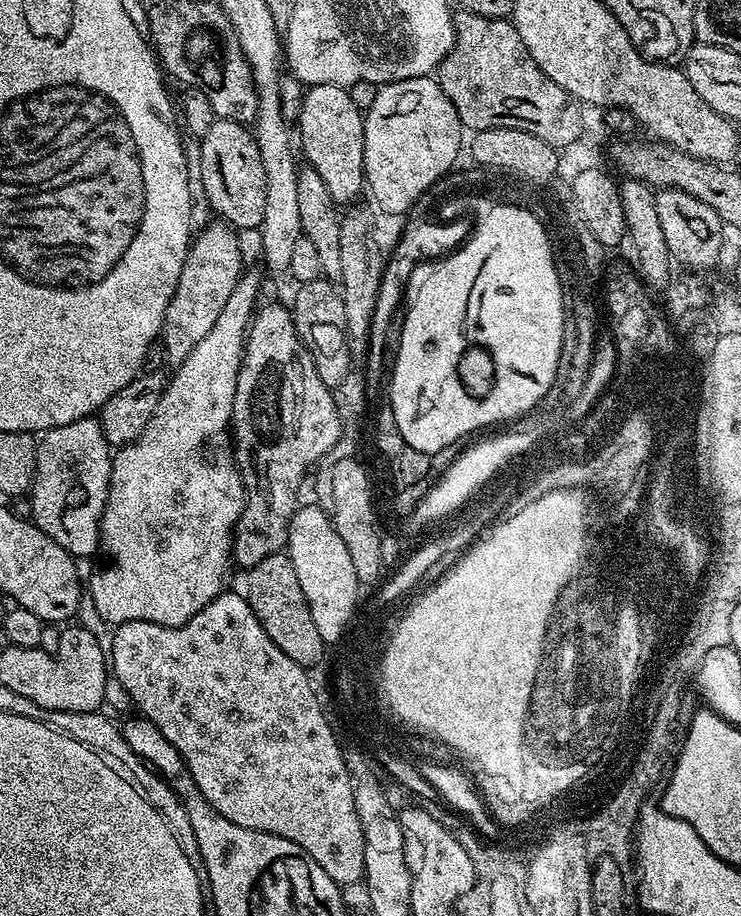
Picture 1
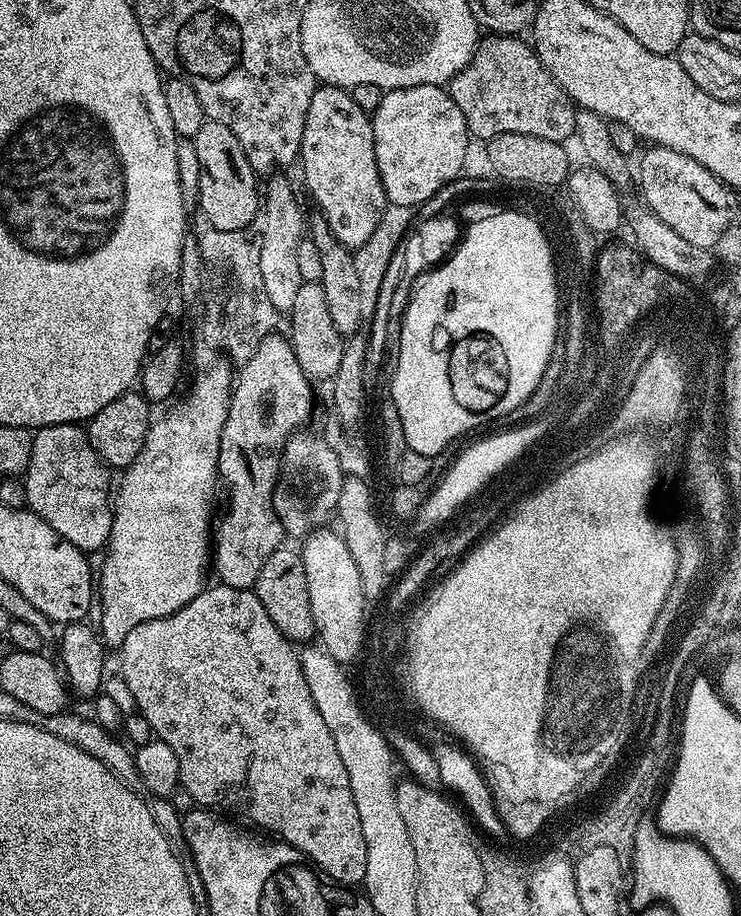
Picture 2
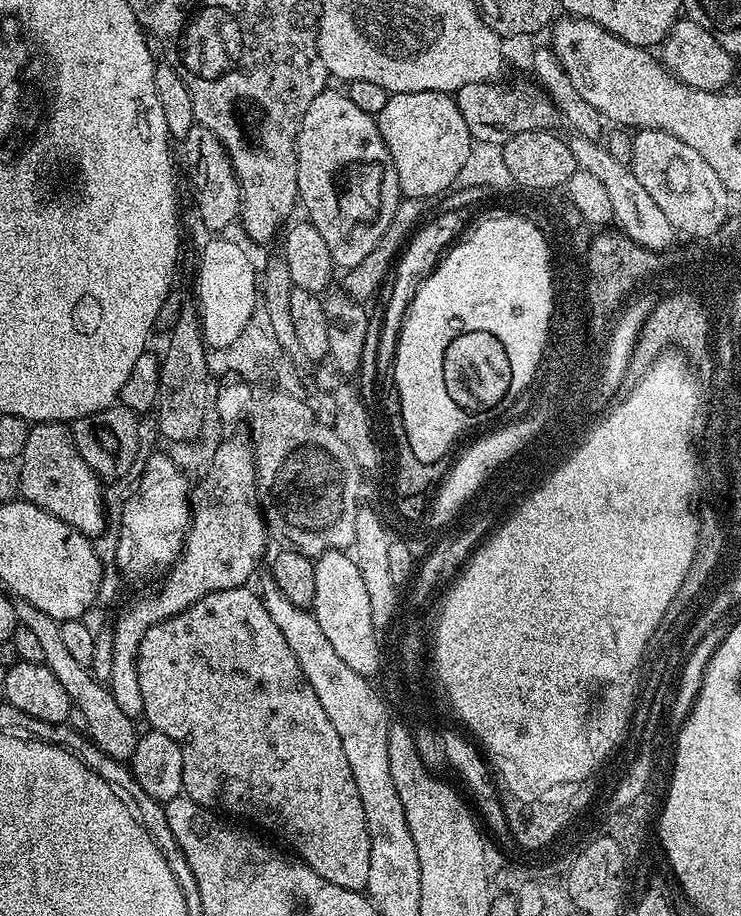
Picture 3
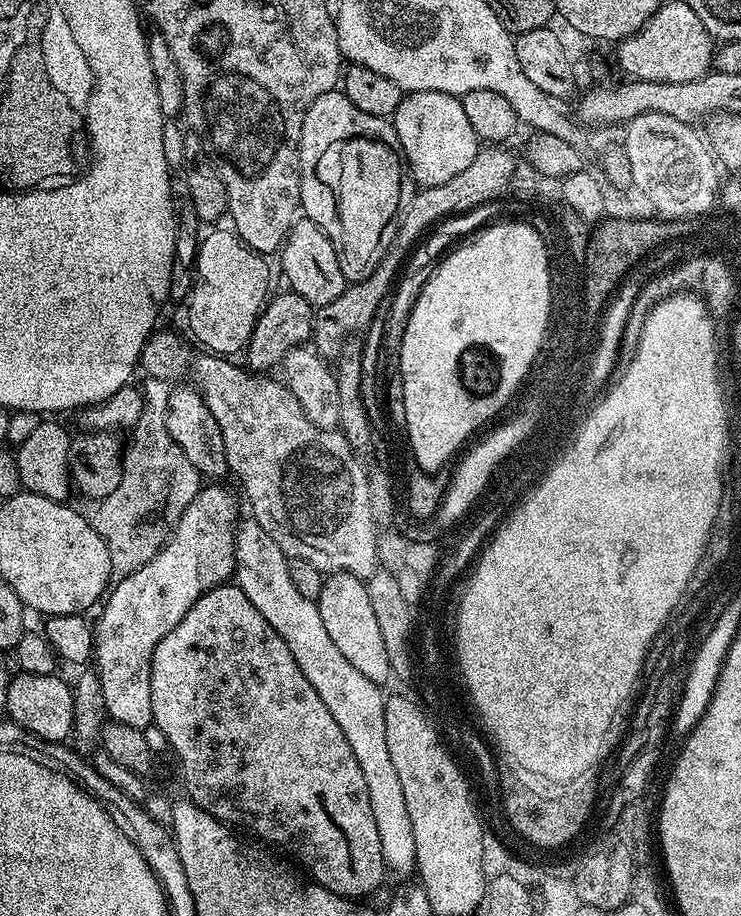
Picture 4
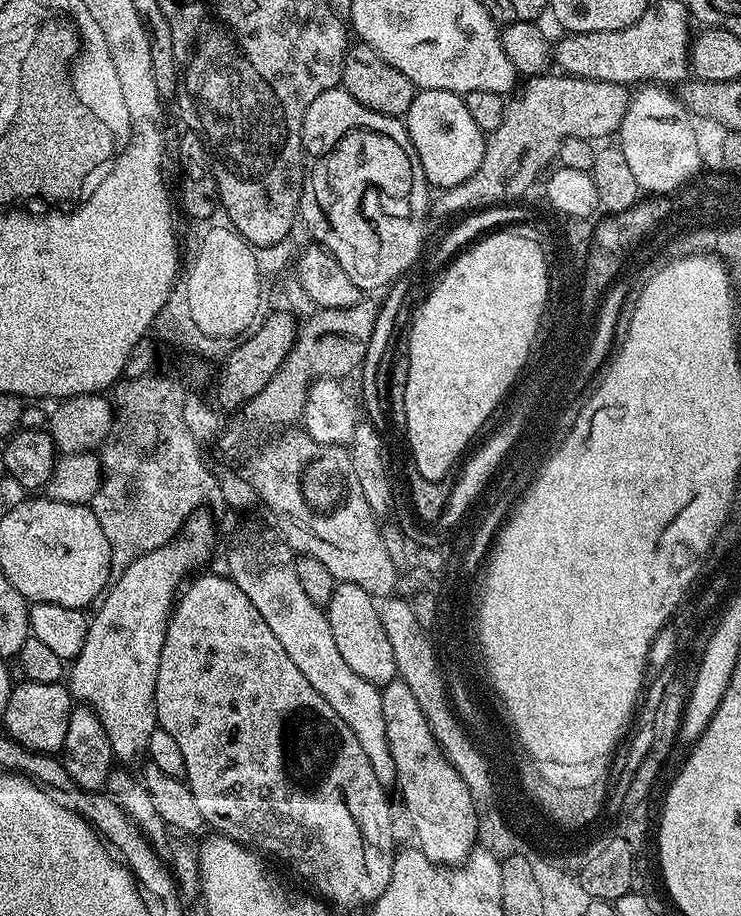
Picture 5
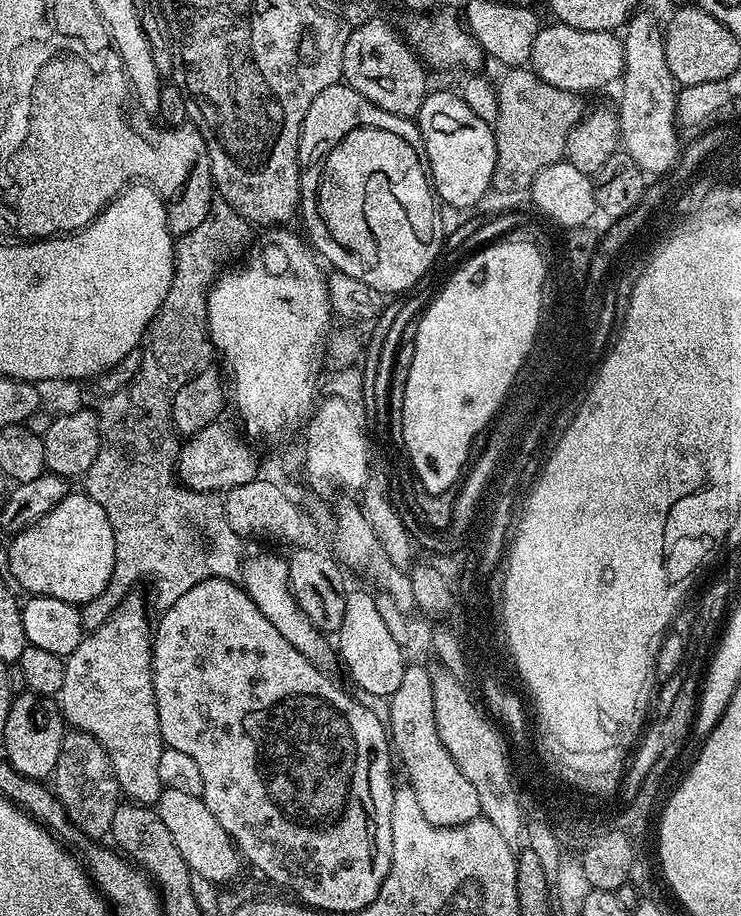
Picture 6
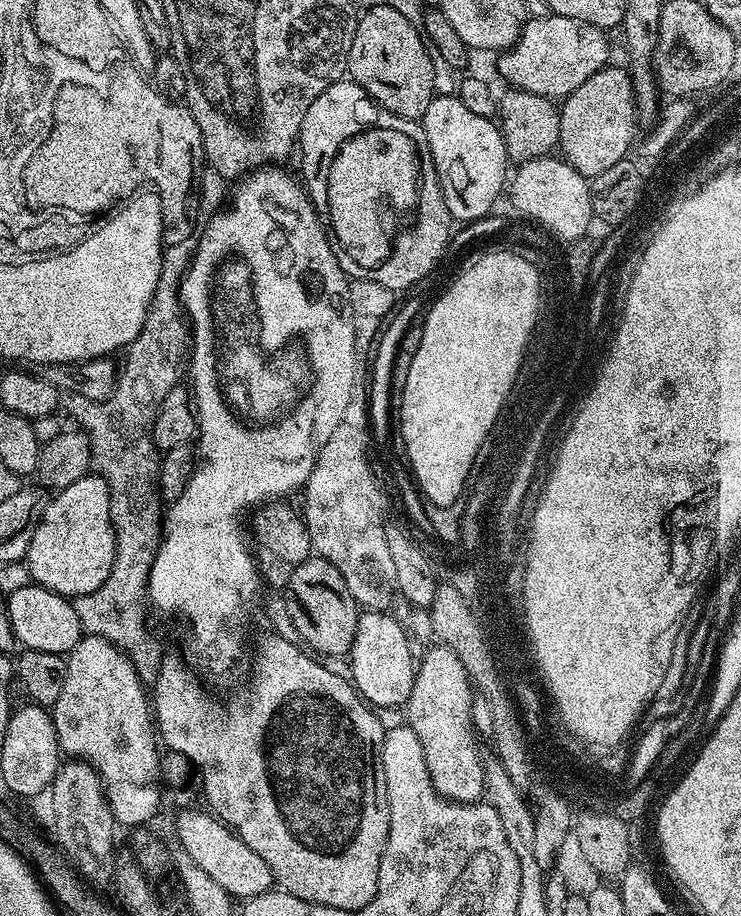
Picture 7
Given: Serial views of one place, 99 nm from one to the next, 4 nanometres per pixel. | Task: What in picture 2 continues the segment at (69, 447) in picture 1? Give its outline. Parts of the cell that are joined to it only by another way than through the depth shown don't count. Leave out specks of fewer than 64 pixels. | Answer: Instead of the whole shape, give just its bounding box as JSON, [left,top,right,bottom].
[22,424,113,554]

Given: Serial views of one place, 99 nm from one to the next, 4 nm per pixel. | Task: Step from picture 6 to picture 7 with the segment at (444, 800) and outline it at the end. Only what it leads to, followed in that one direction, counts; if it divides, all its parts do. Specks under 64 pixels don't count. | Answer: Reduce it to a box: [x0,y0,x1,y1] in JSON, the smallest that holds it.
[406,651,484,804]

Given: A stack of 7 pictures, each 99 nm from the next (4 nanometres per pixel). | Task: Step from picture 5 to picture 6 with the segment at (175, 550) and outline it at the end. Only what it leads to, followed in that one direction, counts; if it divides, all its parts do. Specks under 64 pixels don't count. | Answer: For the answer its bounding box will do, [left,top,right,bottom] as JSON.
[58,595,166,806]

